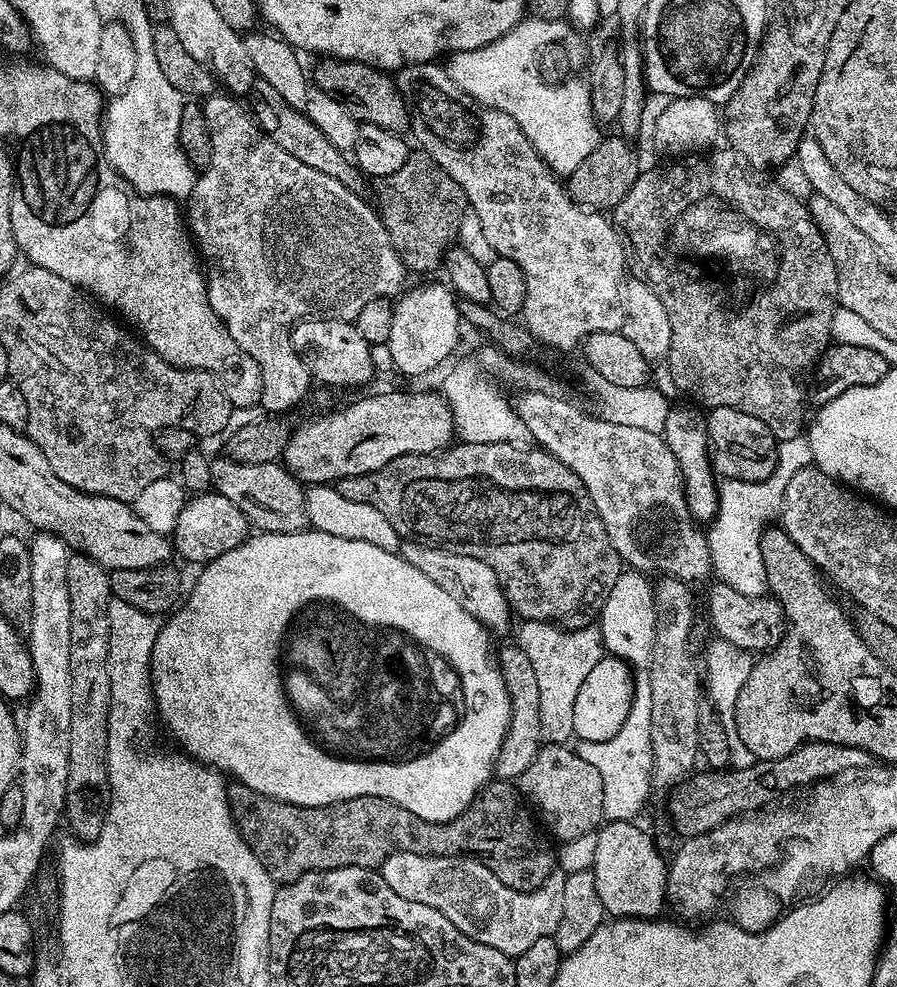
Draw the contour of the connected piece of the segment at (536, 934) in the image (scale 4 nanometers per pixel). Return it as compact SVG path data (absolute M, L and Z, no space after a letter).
M395 852L384 859L378 869L380 877L399 894L401 898L410 898L410 902L422 902L422 906L434 906L438 914L446 914L466 938L474 942L482 942L482 946L494 946L494 950L502 950L502 954L513 958L520 956L522 950L528 949L538 938L555 936L558 922L562 922L562 894L566 887L565 874L554 870L542 886L532 892L519 892L502 882L498 882L495 874L482 863L471 856L427 856L426 854L410 854Z

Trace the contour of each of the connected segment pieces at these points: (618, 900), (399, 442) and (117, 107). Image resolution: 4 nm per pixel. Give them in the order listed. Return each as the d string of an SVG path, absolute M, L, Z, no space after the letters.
M613 820L603 823L596 832L597 842L594 862L590 871L594 874L598 898L605 913L615 919L655 919L667 905L668 862L663 859L653 840L637 823L628 820Z
M439 391L436 392L380 392L377 396L368 396L365 400L356 400L353 404L348 404L345 408L340 408L337 412L328 412L325 416L316 416L313 420L308 420L305 424L300 424L291 429L288 445L284 447L282 463L301 485L311 486L314 484L335 485L336 481L342 478L350 478L354 474L370 474L370 470L378 470L382 466L386 466L386 462L394 462L394 458L402 458L406 454L426 454L431 456L451 445L454 440L456 431L456 423L452 417L452 411L447 400Z
M154 48L134 52L134 73L126 90L113 97L101 119L102 154L113 171L140 195L186 200L196 185L197 171L181 148L178 129L184 97L166 79Z

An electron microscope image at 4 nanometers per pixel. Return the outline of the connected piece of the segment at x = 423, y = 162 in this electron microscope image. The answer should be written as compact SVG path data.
M422 150L409 151L399 170L379 177L375 184L374 207L405 269L409 273L432 272L435 268L437 271L448 249L457 243L460 227L469 211L462 186Z

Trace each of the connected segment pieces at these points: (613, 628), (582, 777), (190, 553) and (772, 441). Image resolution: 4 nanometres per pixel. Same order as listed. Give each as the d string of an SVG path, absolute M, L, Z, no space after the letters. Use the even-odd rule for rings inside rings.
M629 568L621 571L598 617L598 627L605 651L609 655L614 655L636 668L647 665L652 656L656 633L656 606L651 581L643 573Z
M541 745L534 760L516 781L522 796L542 814L557 841L568 842L593 833L602 823L602 776L567 745Z
M207 490L185 499L184 509L182 514L178 514L176 523L174 552L195 566L203 566L214 558L222 558L226 550L234 550L234 546L243 544L249 535L250 525L242 510L238 510L238 506L221 492Z
M712 408L707 413L708 442L712 467L717 477L726 480L745 480L758 482L771 480L777 471L776 435L766 426L766 422L758 422L751 414L742 414L742 410L733 408Z

